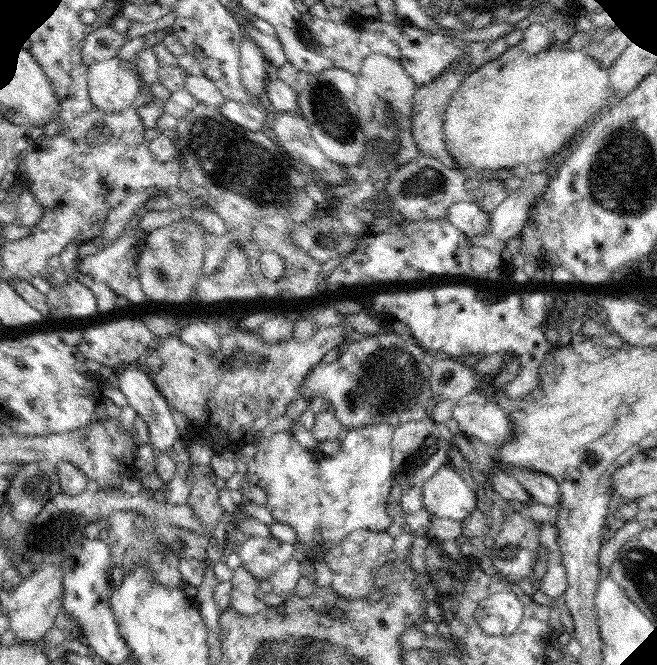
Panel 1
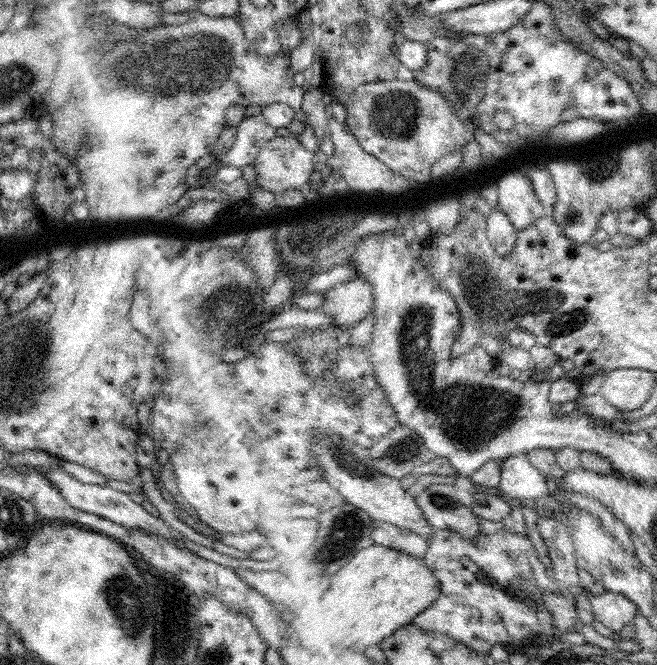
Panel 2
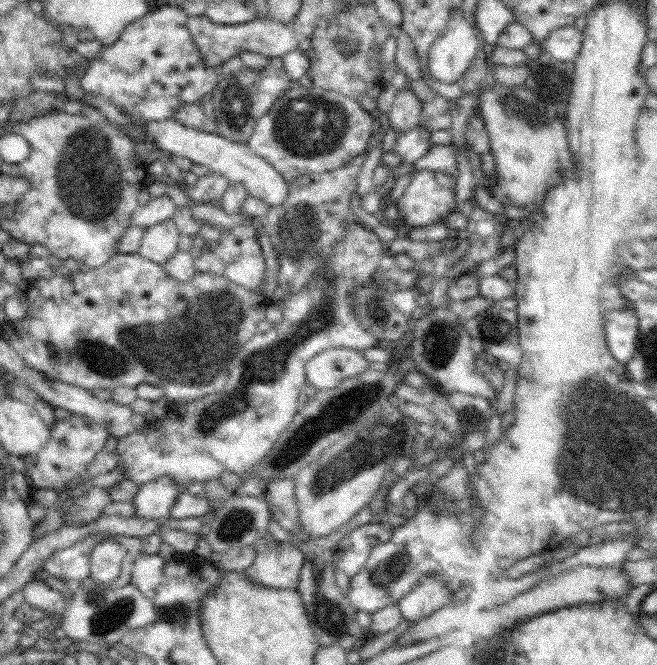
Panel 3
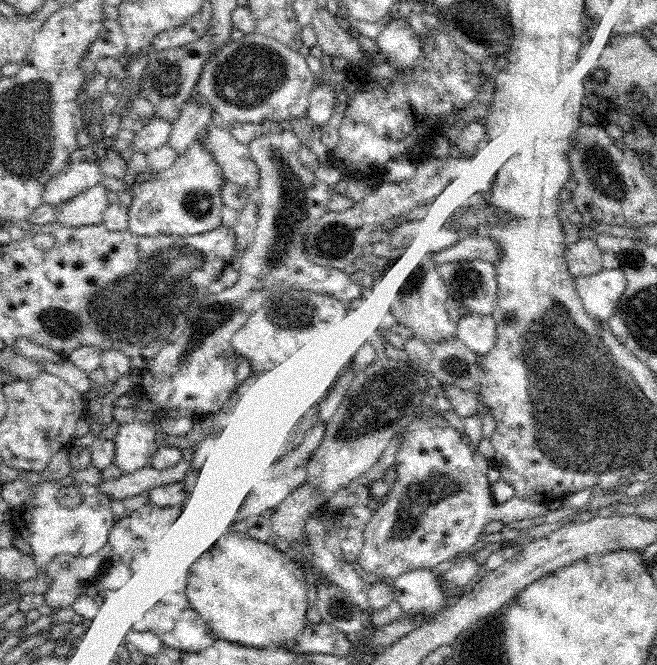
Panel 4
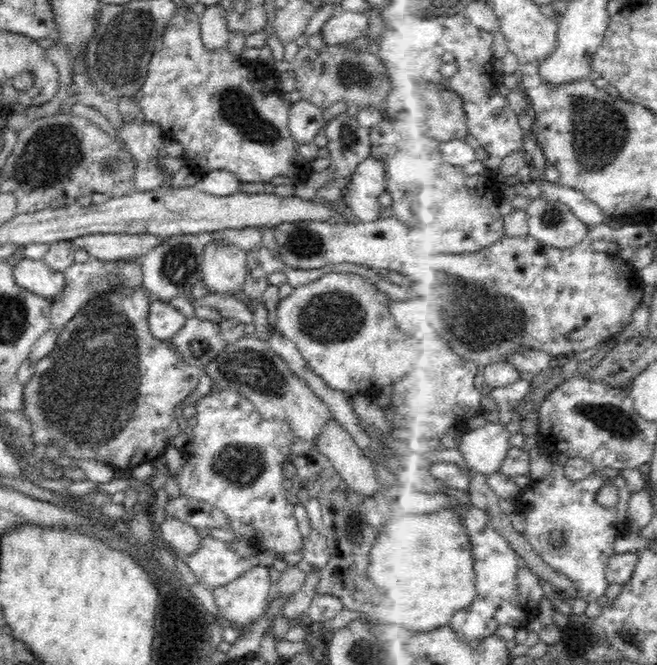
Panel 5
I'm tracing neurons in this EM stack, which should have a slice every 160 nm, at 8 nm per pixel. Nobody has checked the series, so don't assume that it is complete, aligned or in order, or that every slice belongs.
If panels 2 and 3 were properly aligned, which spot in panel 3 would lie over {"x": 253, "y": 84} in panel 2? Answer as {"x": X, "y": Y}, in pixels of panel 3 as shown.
{"x": 466, "y": 120}

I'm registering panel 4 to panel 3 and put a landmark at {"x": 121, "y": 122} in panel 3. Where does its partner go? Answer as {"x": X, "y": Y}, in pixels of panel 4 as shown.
{"x": 55, "y": 90}

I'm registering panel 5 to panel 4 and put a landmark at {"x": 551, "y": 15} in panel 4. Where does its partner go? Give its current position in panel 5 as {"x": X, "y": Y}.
{"x": 70, "y": 22}

